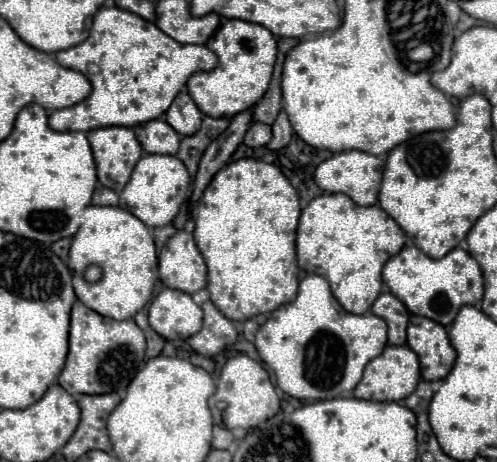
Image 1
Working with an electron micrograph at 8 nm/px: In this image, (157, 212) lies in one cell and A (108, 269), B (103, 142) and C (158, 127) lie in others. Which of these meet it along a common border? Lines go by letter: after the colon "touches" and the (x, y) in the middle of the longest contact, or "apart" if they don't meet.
A: touches (135, 216)
B: touches (131, 174)
C: touches (159, 153)

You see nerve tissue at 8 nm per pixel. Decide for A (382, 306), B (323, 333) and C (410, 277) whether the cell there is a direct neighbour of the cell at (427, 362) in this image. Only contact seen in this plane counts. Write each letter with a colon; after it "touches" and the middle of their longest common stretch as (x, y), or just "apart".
A: touches (406, 329)
B: apart
C: touches (430, 319)

